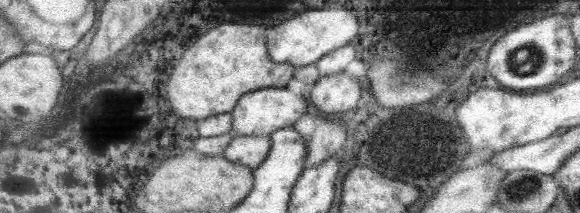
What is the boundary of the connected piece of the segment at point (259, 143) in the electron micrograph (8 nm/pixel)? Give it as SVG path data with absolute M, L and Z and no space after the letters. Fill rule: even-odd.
M236 136L228 146L226 159L256 170L268 159L272 149L272 136Z

